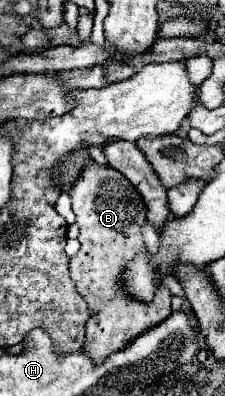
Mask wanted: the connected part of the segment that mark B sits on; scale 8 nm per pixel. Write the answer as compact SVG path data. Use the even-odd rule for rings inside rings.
M91 161L75 187L71 189L73 211L79 225L81 249L69 259L69 273L89 305L89 319L85 323L83 351L95 365L101 365L109 355L123 351L135 337L157 327L171 315L171 293L159 285L153 303L135 303L119 285L119 271L125 259L131 259L137 251L145 249L141 237L141 225L145 223L145 203L131 183L113 167L101 167Z

